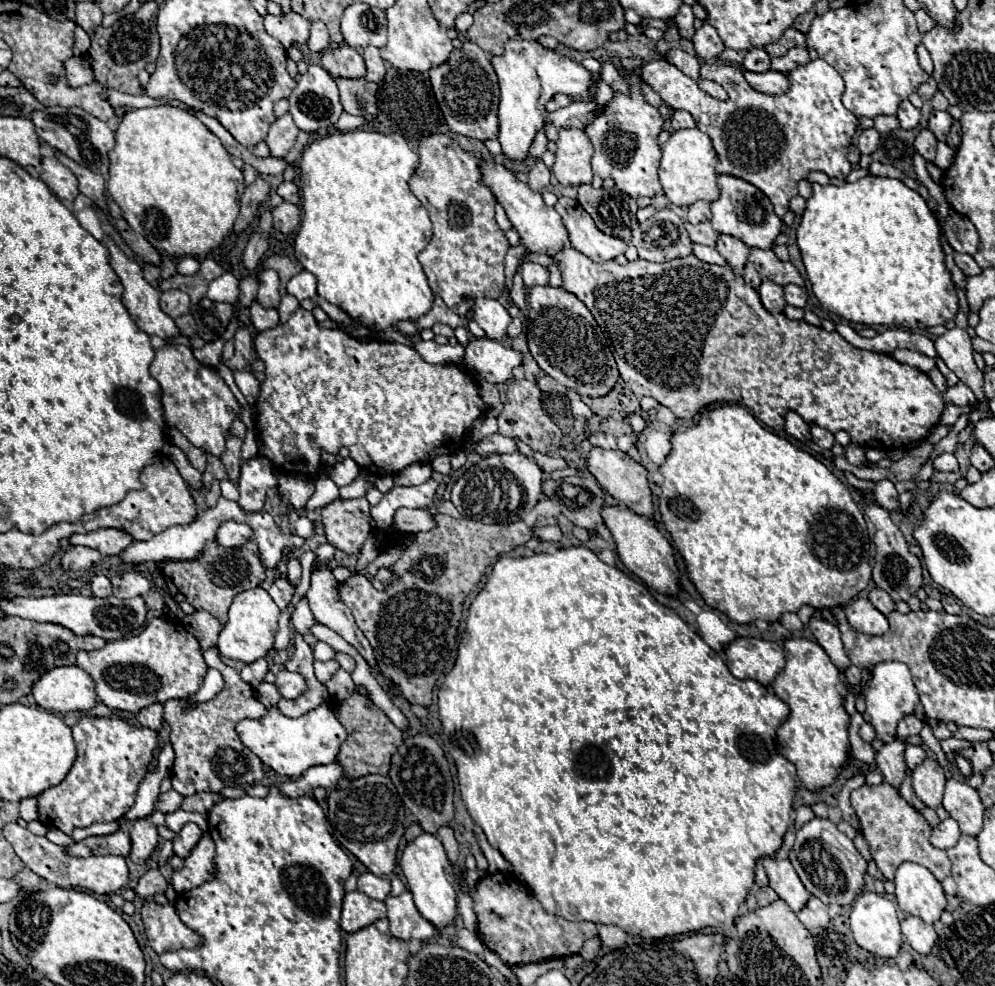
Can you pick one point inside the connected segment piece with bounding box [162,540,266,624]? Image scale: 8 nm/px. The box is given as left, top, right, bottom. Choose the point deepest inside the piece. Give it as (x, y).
(209, 582)

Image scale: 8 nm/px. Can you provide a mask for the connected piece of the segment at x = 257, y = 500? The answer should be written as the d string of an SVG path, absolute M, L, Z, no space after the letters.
M262 456L242 462L242 474L238 480L240 498L238 504L248 512L258 512L264 506L266 492L276 488L278 472L276 468Z

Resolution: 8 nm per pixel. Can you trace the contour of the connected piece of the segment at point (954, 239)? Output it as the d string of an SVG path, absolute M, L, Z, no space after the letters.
M950 214L948 218L944 218L942 222L942 232L946 236L946 240L950 242L950 246L956 252L964 252L974 256L978 250L978 234L974 224L960 214Z

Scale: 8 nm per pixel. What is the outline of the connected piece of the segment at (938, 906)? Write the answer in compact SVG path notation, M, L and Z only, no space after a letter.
M904 862L896 870L896 900L902 912L914 914L932 924L946 908L946 896L942 884L934 874L914 862Z

